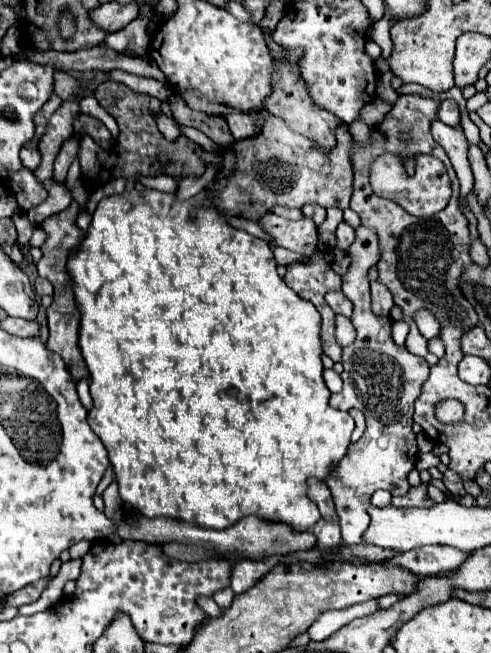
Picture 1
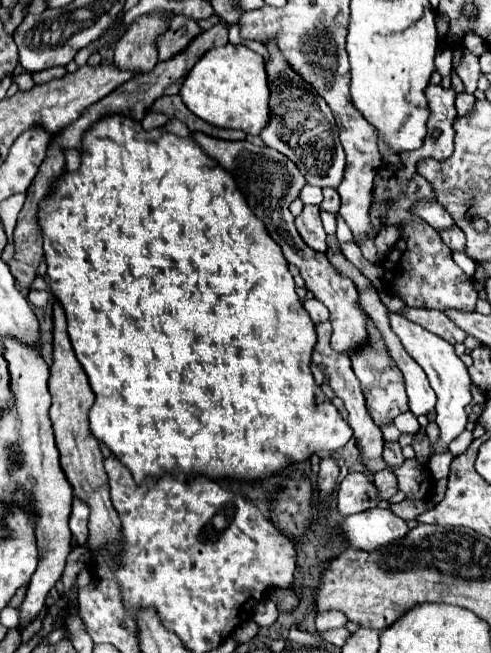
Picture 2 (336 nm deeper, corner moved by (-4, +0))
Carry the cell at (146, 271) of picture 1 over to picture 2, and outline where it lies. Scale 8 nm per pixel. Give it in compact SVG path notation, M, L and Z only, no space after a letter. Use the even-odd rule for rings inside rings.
M115 113L99 119L83 135L81 167L77 171L65 171L51 183L49 195L39 205L37 221L43 233L49 291L65 311L73 351L95 393L95 403L89 411L91 433L131 469L137 483L147 475L159 477L169 471L261 479L281 471L285 463L305 461L317 451L337 451L353 437L353 429L343 421L337 407L325 397L309 371L311 353L317 341L315 325L295 293L295 281L279 245L273 243L265 225L253 215L231 175L213 157L205 155L193 137L177 137L163 129L145 131L129 113Z

